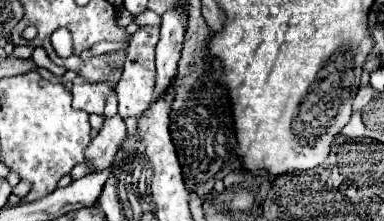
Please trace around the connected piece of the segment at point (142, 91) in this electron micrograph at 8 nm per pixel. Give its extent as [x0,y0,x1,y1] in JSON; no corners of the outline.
[115,26,159,118]

